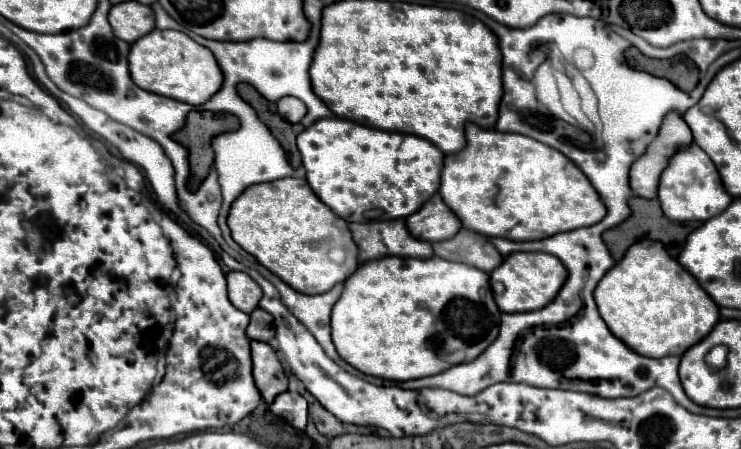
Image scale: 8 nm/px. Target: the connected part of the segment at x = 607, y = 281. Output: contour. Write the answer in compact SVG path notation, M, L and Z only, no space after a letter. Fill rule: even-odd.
M651 239L633 243L623 259L605 273L595 289L595 303L617 339L631 351L653 359L669 353L685 353L685 347L703 339L719 321L717 305L695 283L695 277L679 267L663 243Z

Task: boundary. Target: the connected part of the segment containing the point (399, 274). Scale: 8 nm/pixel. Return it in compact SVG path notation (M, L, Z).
M383 257L359 265L345 281L345 289L333 307L331 329L339 357L349 365L367 375L409 381L437 375L453 365L469 363L479 357L499 335L499 317L501 311L491 295L489 275L485 271L439 257Z

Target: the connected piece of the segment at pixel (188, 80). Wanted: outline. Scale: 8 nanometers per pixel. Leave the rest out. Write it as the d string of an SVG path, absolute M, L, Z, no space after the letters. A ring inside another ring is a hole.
M153 29L143 39L135 41L129 53L129 71L131 71L131 79L141 89L189 105L203 105L221 89L223 83L223 73L217 65L215 55L211 55L207 47L195 43L189 35L181 31Z

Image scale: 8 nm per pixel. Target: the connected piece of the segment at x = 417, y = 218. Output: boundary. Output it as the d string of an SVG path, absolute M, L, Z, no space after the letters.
M435 193L417 213L407 217L407 227L417 239L435 243L451 239L461 229L461 221L443 203L441 195Z

